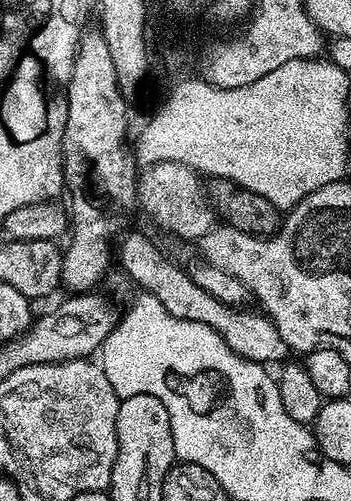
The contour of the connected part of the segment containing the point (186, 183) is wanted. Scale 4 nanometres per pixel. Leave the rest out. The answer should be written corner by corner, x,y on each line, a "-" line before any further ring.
162,161
148,165
137,177
137,205
144,209
161,228
191,243
214,229
217,214
208,201
208,194
200,174
180,161

